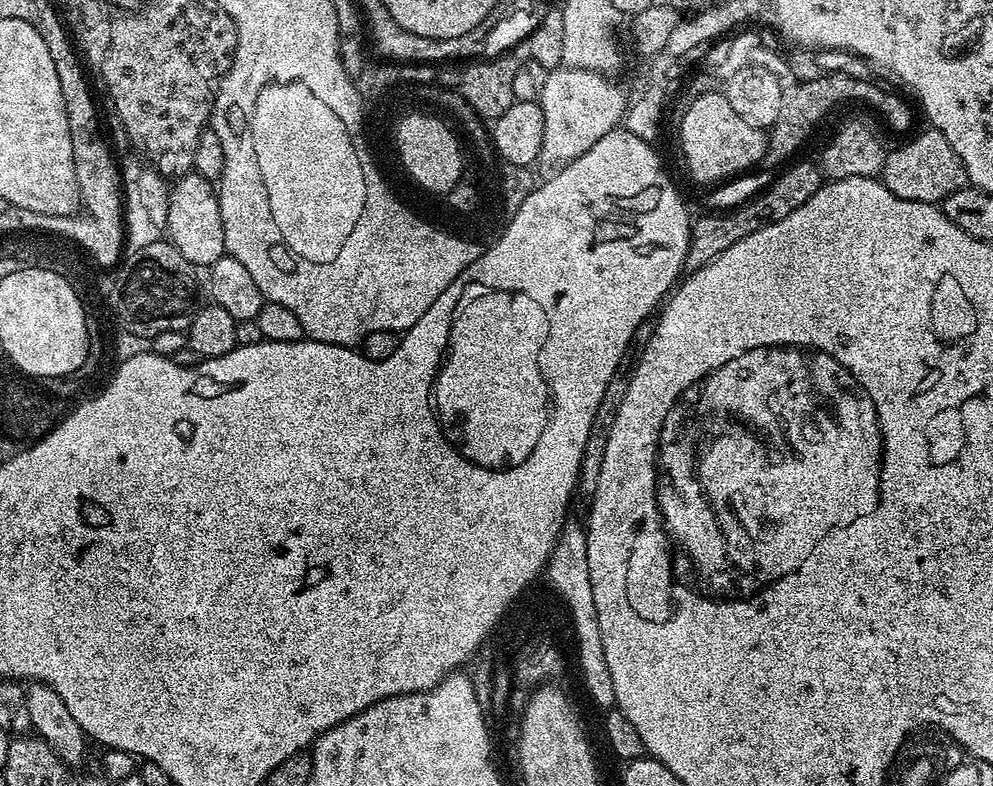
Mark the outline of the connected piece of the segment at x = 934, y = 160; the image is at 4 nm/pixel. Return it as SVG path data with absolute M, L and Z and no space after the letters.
M935 130L920 132L913 140L905 142L884 157L882 179L886 187L898 198L906 198L910 202L926 202L939 205L954 190L968 184L968 175L950 142L946 142L943 134Z

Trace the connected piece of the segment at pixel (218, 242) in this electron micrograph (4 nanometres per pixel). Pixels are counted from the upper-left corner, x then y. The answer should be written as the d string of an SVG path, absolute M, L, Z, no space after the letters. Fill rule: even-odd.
M193 170L171 185L166 236L182 254L182 258L186 258L200 270L211 268L214 262L218 262L218 258L226 255L220 198L213 181L202 178Z

